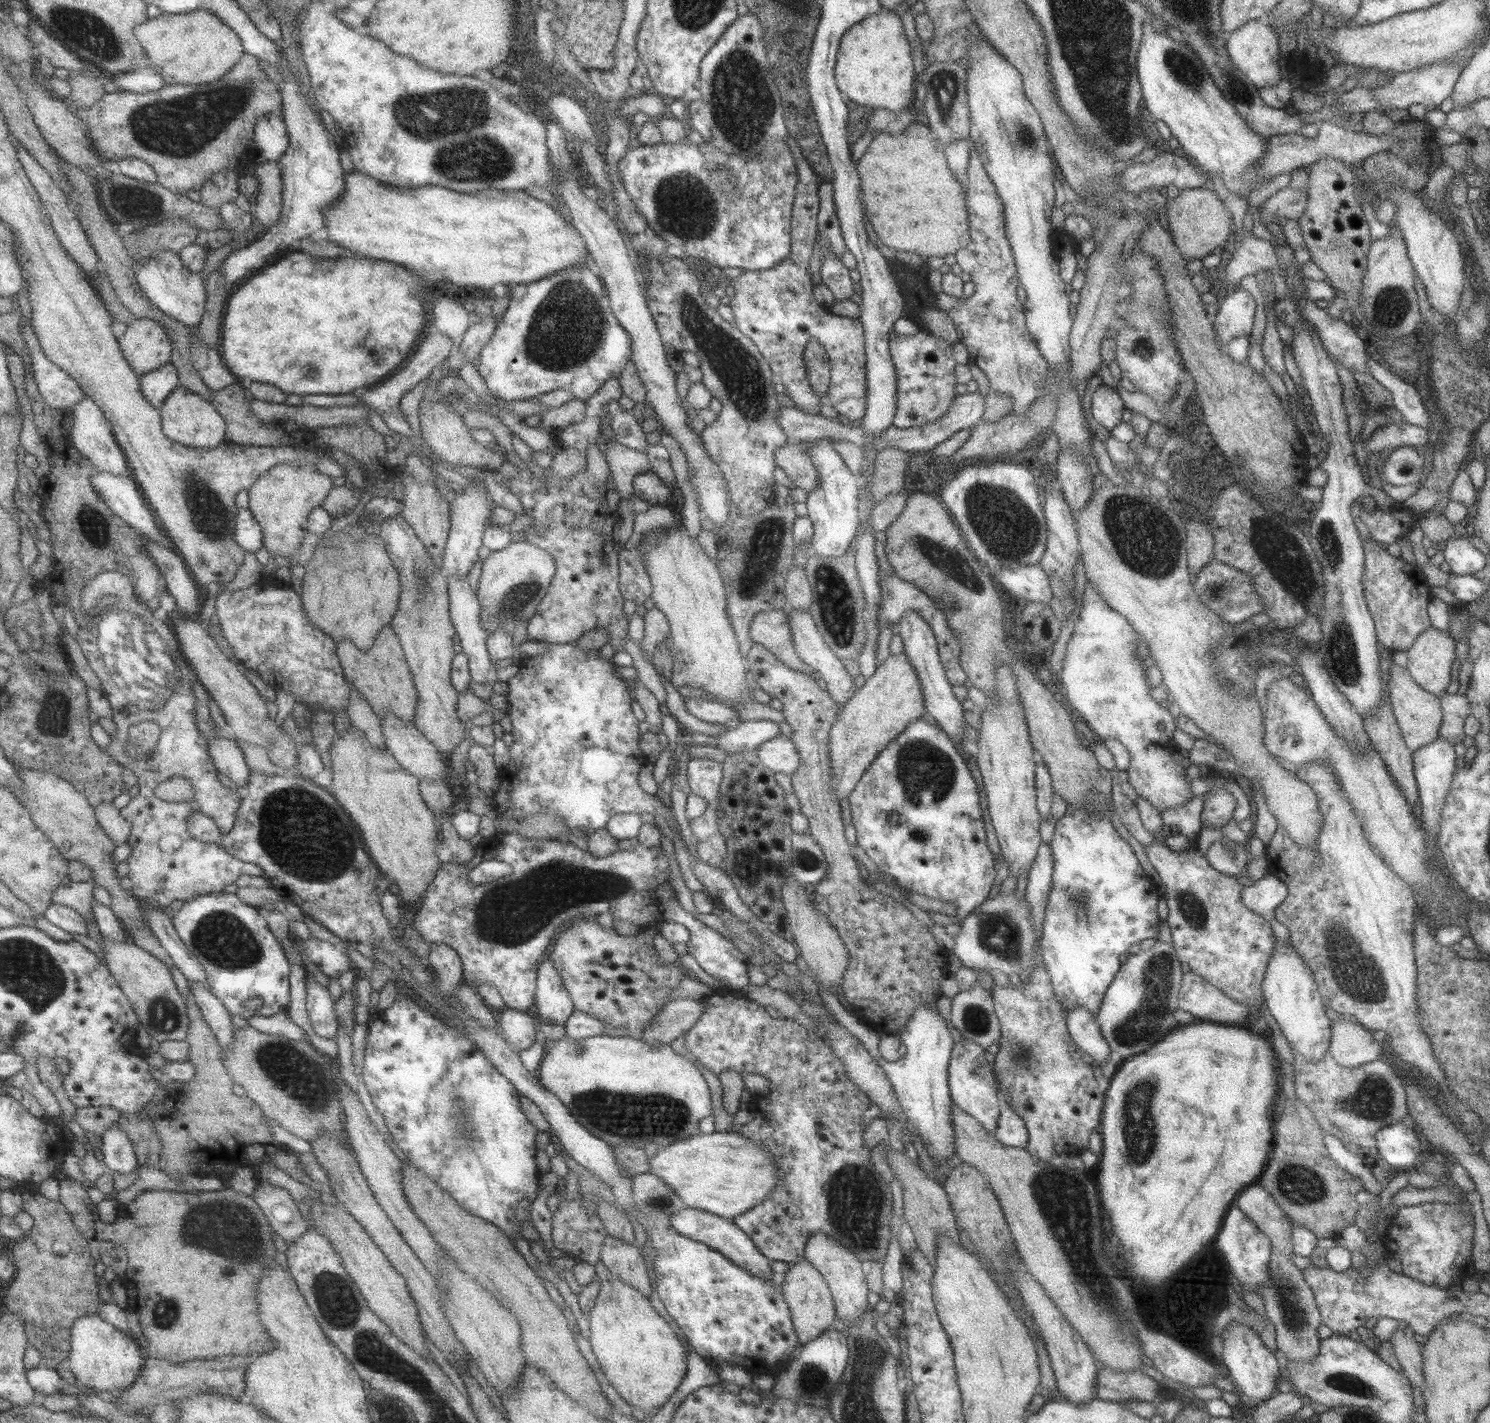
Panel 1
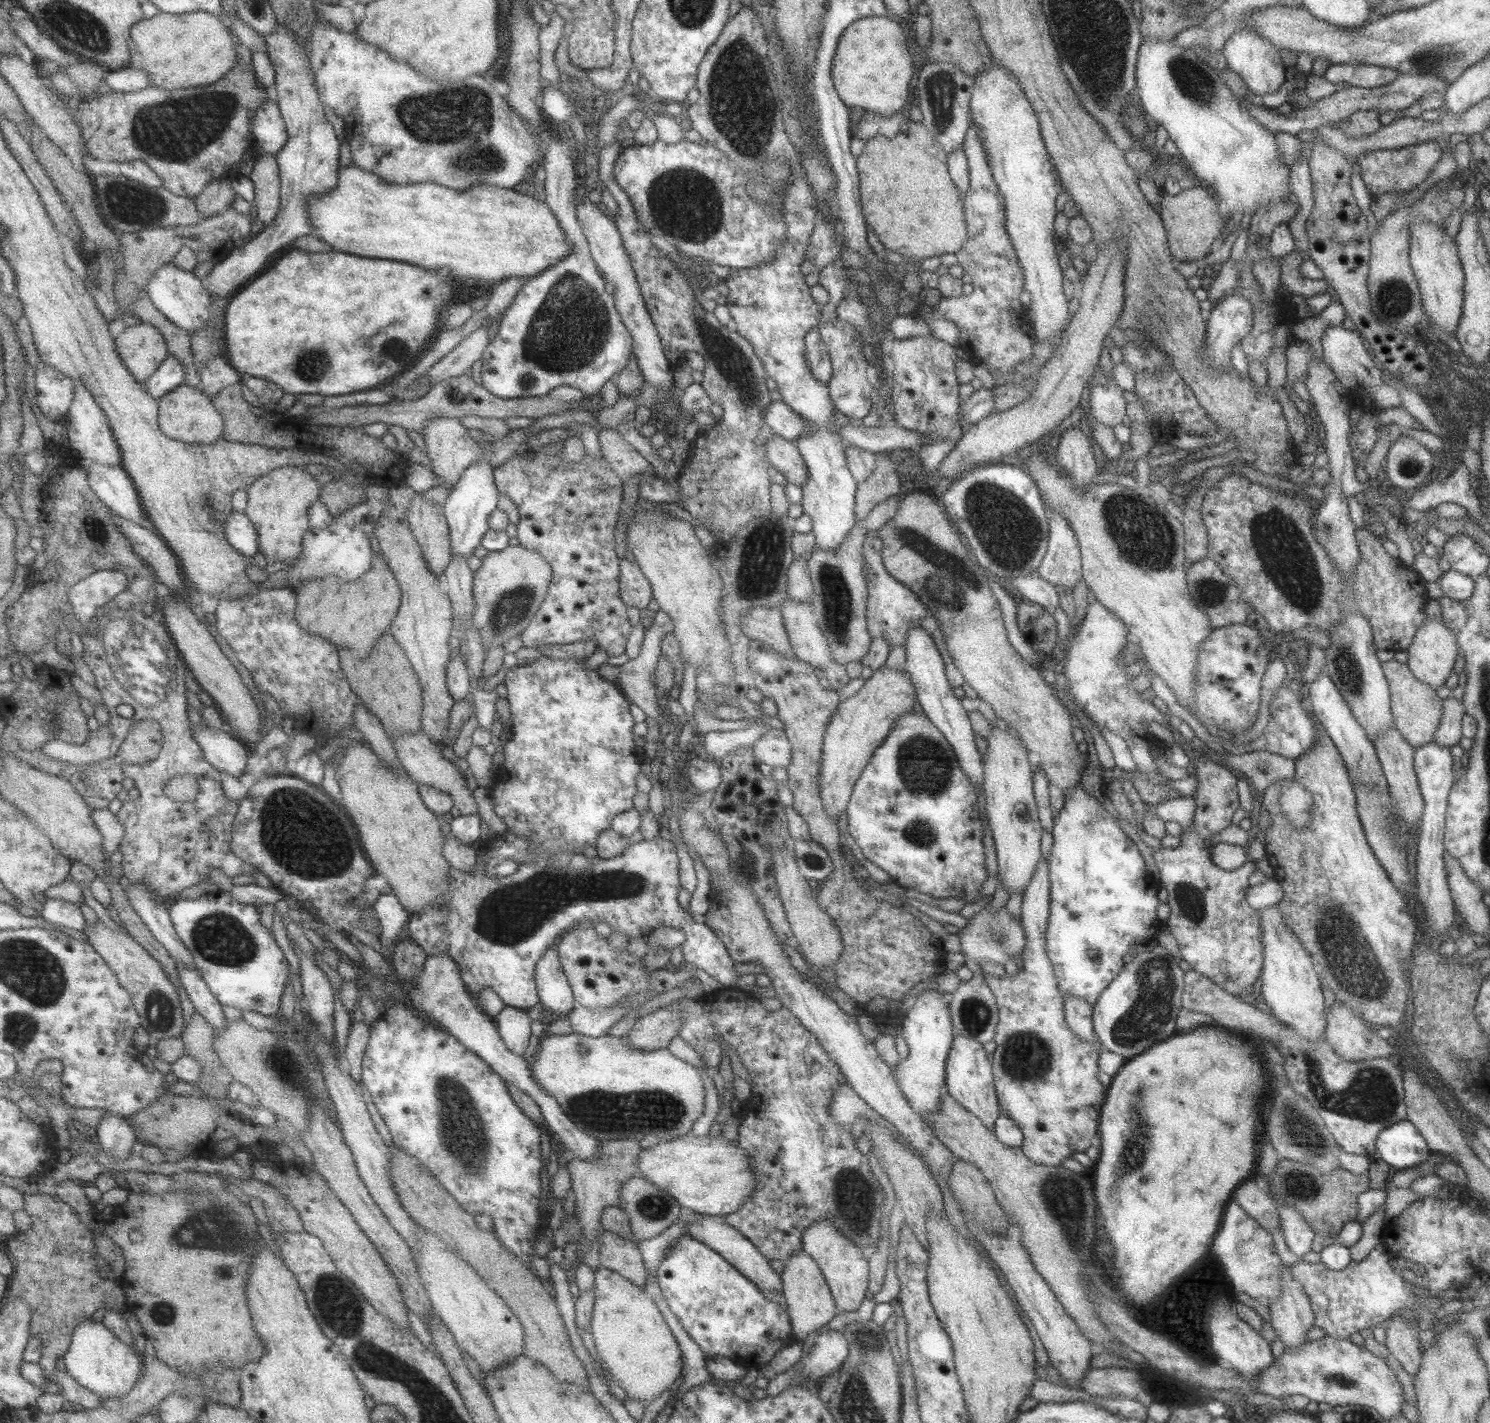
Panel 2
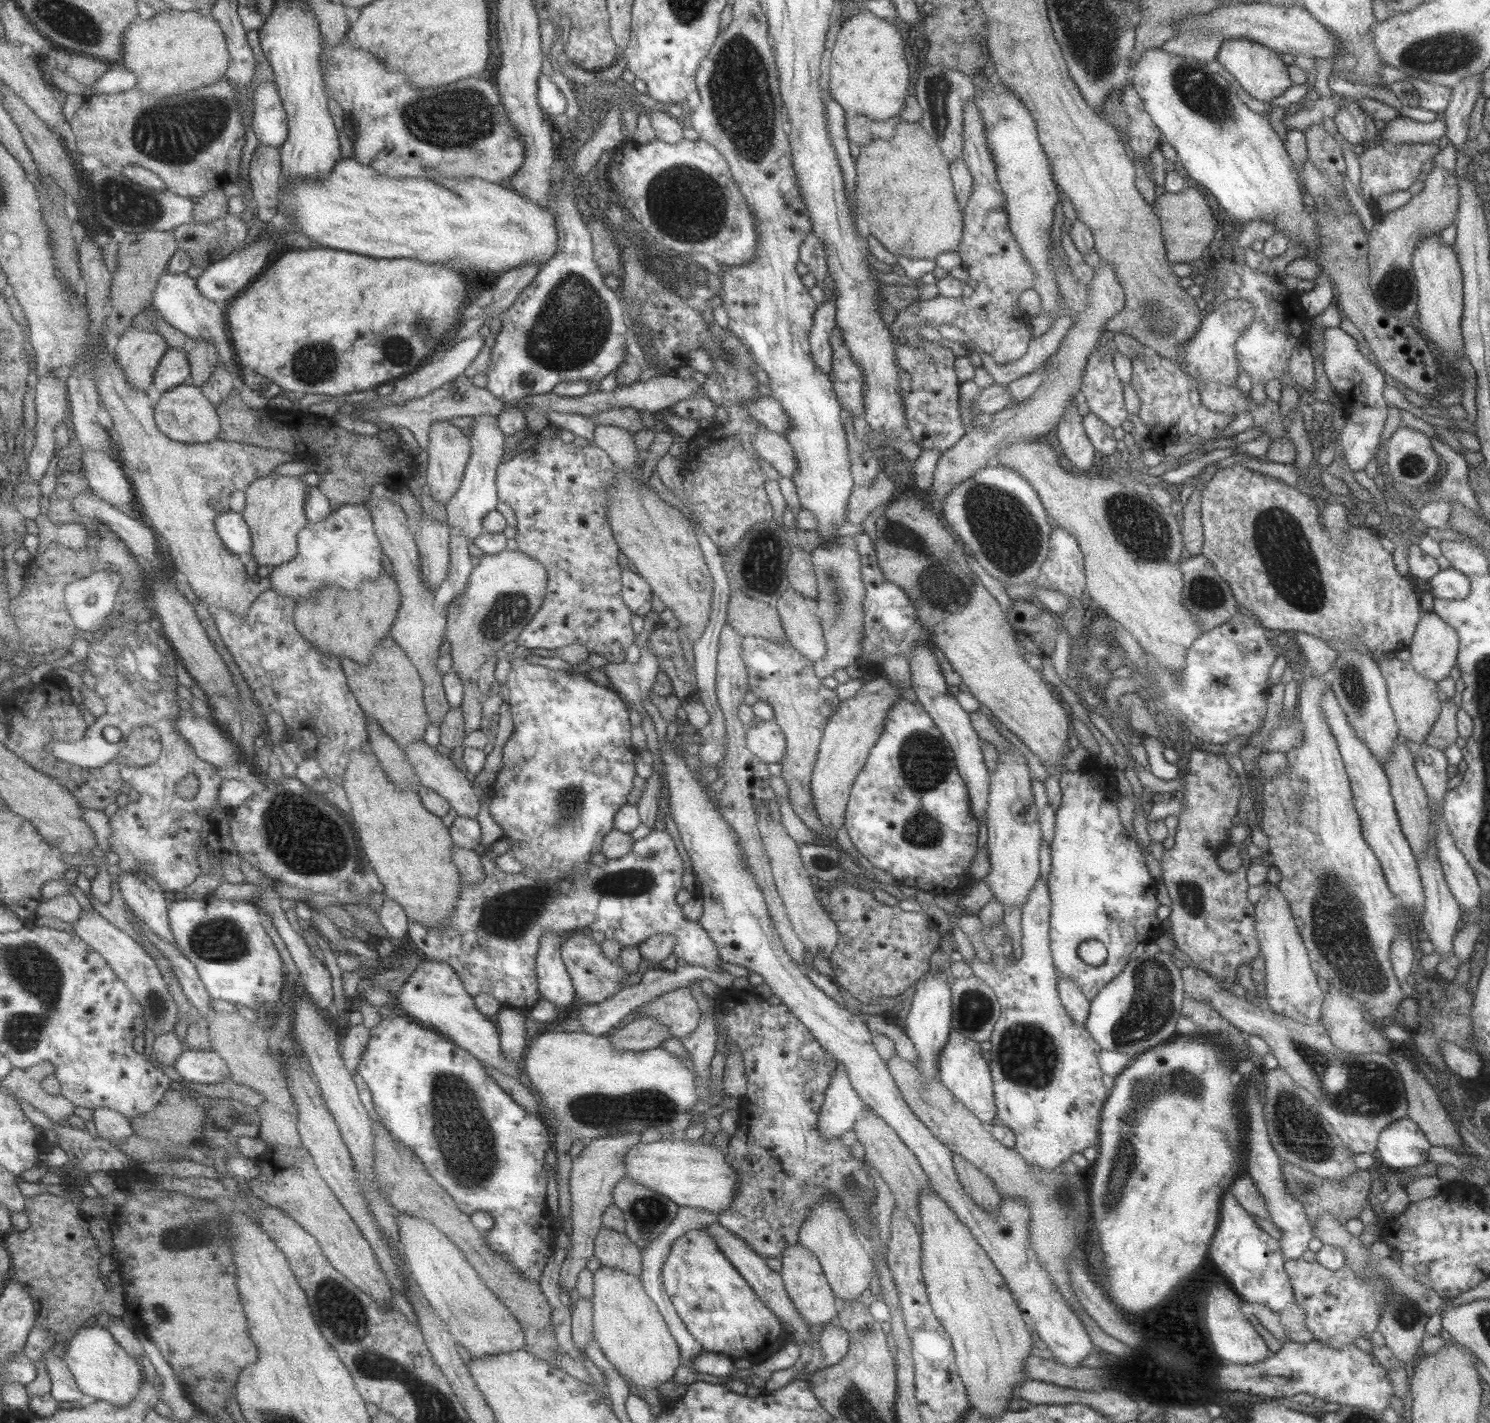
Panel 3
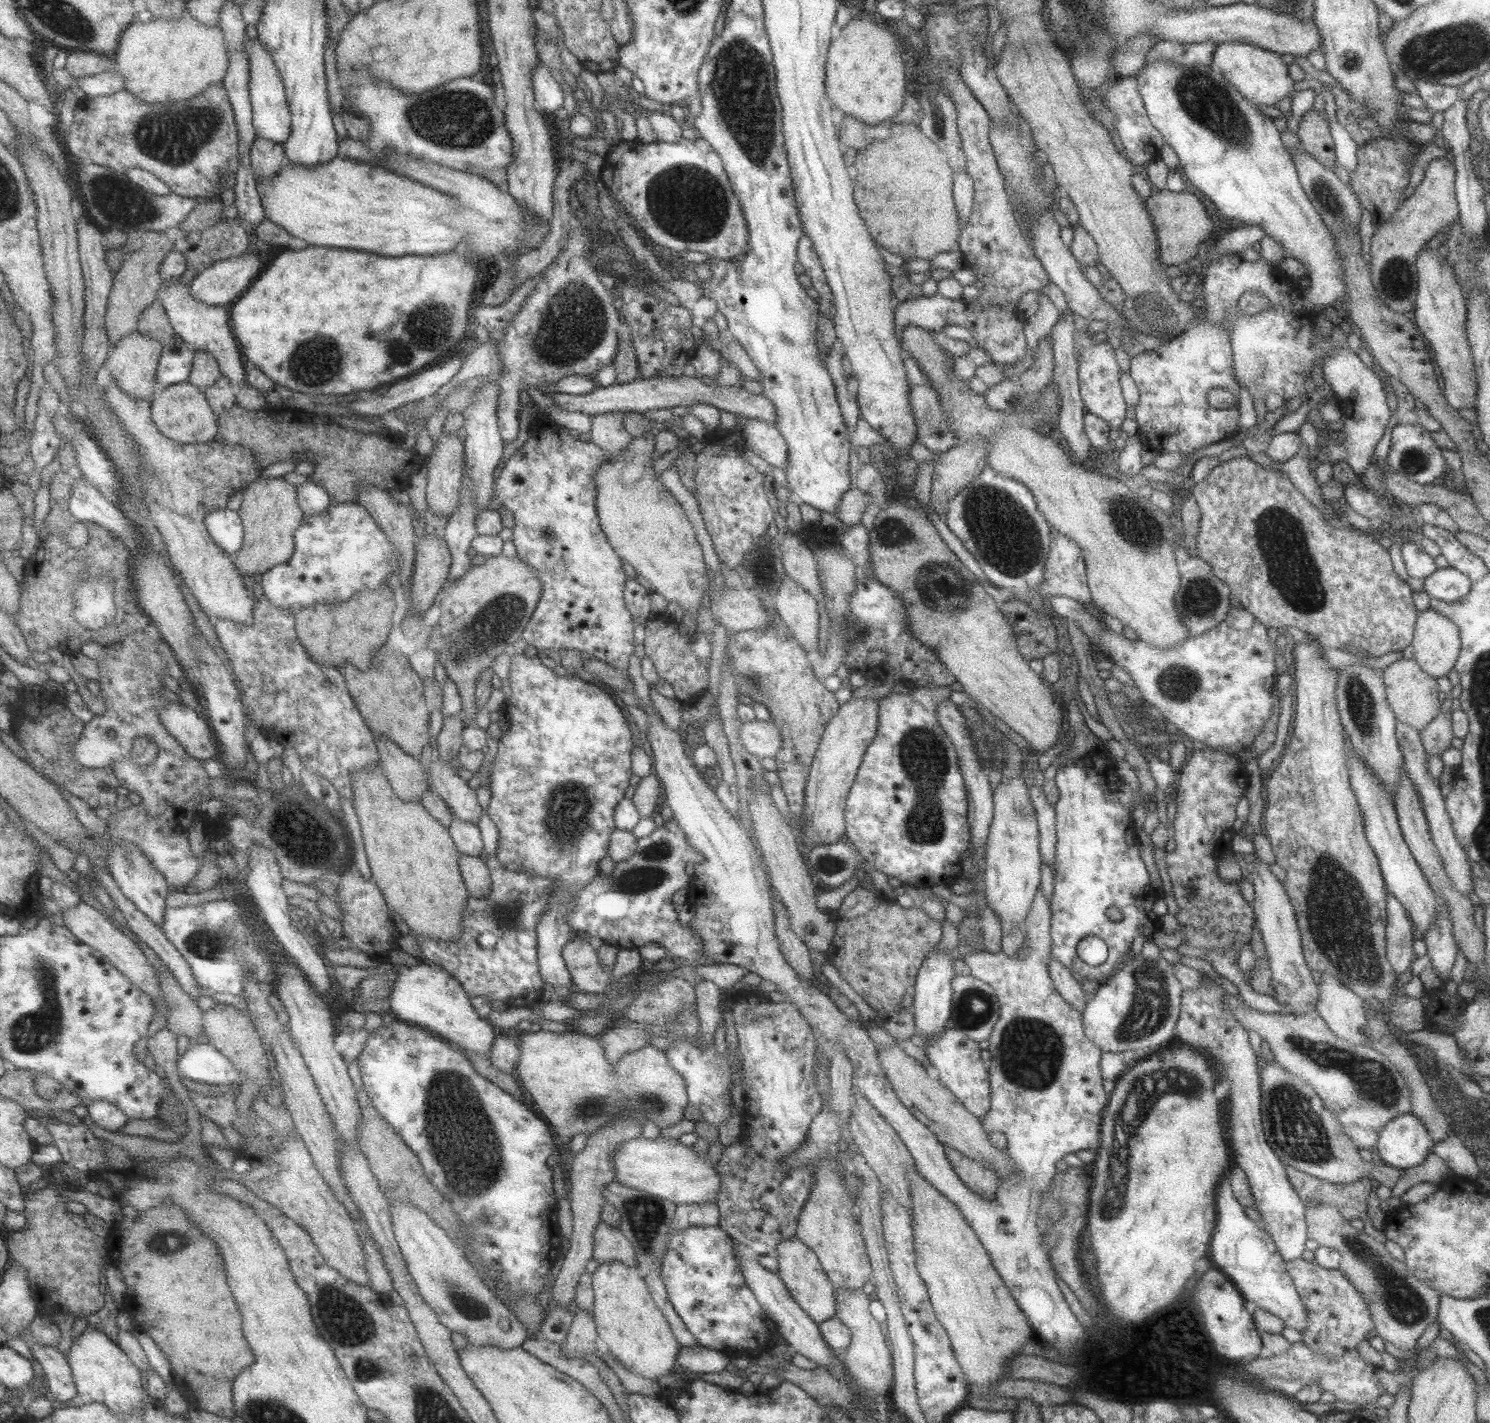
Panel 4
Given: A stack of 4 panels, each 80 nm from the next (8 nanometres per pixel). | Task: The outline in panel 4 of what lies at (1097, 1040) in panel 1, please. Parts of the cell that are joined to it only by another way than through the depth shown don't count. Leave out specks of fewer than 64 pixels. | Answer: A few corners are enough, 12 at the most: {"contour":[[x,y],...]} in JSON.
{"contour":[[1052,955],[1047,969],[1055,991],[1081,1015],[1089,998]]}

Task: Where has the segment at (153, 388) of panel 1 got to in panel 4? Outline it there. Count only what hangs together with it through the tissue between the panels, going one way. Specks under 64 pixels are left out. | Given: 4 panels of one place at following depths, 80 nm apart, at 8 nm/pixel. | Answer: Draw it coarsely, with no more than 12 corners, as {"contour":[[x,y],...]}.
{"contour":[[182,337],[164,342],[158,382],[188,382],[196,350]]}

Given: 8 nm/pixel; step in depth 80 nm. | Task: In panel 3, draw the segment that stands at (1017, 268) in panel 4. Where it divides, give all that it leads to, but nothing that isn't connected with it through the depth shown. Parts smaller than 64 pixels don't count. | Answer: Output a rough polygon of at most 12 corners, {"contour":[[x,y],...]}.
{"contour":[[962,104],[972,176],[957,254],[969,297],[918,299],[890,326],[960,328],[995,364],[1027,350],[1035,275],[1009,228],[983,120]]}

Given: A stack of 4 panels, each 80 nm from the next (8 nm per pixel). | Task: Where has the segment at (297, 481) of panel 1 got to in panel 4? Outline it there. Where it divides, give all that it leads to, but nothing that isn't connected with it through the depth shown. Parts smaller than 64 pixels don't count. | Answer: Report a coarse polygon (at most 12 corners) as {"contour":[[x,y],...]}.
{"contour":[[280,477],[241,492],[243,576],[292,558],[305,520],[298,490]]}

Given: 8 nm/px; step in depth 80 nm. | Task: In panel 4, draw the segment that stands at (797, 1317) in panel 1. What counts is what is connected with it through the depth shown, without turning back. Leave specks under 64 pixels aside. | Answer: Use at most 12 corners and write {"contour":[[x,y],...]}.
{"contour":[[794,1234],[776,1244],[778,1277],[814,1323],[836,1314],[834,1288]]}

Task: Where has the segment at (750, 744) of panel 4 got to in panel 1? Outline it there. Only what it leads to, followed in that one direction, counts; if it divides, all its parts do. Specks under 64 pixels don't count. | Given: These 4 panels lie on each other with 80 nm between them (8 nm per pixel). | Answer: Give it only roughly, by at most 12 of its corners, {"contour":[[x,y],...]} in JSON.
{"contour":[[776,734],[756,750],[771,772],[789,775],[798,756],[789,737]]}

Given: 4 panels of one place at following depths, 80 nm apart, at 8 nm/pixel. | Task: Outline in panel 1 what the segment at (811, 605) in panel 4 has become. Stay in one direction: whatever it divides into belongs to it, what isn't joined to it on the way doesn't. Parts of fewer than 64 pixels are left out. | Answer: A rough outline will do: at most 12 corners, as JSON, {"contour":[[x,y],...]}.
{"contour":[[805,610],[787,612],[793,648],[838,708],[856,691]]}

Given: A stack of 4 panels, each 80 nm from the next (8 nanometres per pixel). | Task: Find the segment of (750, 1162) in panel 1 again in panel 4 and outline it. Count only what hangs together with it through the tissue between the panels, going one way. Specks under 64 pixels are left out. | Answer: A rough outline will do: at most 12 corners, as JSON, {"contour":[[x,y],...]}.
{"contour":[[677,1139],[612,1150],[615,1182],[676,1205],[716,1202],[706,1155]]}

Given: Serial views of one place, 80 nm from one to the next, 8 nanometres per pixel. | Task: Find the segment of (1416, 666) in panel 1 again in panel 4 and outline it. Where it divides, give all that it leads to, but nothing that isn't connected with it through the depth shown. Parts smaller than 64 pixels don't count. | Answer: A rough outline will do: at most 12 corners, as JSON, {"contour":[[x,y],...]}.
{"contour":[[1435,610],[1418,612],[1413,658],[1437,679],[1455,664],[1457,626]]}

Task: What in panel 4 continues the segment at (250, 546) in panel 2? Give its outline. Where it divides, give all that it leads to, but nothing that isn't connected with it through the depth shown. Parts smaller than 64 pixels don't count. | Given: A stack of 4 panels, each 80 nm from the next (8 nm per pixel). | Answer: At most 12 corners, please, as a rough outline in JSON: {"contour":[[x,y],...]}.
{"contour":[[223,508],[207,518],[211,537],[234,558],[245,544],[239,512]]}

